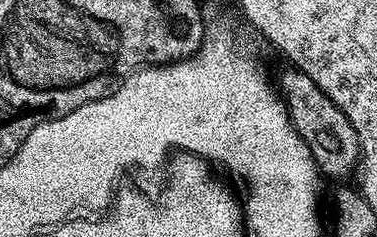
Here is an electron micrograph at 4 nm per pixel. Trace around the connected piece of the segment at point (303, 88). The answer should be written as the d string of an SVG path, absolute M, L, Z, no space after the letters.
M287 68L287 71L279 78L279 86L277 82L277 90L281 95L283 105L287 107L287 114L291 117L291 126L301 136L301 140L305 140L305 144L309 148L309 152L313 156L316 166L319 168L320 175L331 178L339 178L335 180L343 180L347 173L356 169L360 152L359 137L353 128L353 124L349 124L349 116L345 116L345 112L341 112L341 108L337 108L337 104L333 104L333 100L329 100L329 96L325 96L321 92L321 88L317 88L317 84L313 84L313 80L309 80L309 76L305 76L305 72L294 68Z

